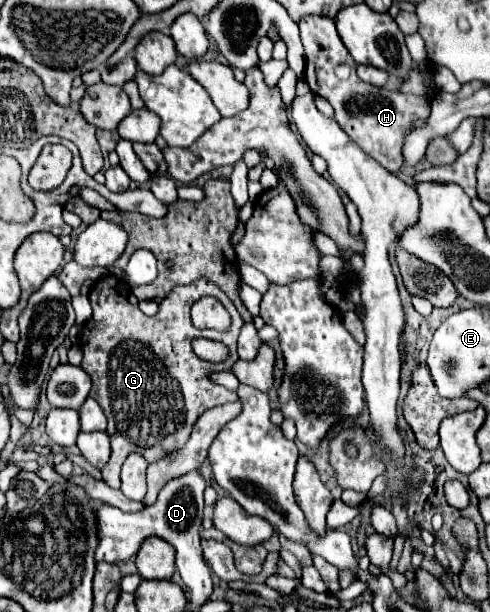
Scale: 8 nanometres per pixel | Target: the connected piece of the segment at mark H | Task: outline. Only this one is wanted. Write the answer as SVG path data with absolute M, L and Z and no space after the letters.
M304 16L300 22L300 36L306 48L306 70L304 80L310 84L312 92L326 98L334 108L334 120L340 128L374 160L378 160L386 170L398 172L402 166L402 140L410 134L412 122L430 116L430 106L426 98L402 92L390 92L362 82L356 76L356 62L346 52L336 26L326 16Z

